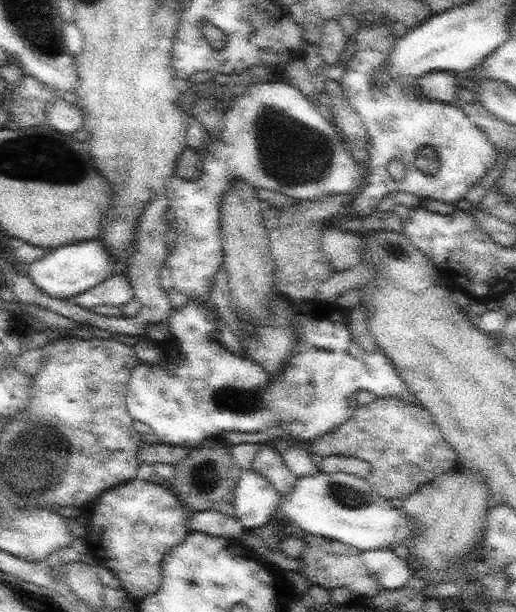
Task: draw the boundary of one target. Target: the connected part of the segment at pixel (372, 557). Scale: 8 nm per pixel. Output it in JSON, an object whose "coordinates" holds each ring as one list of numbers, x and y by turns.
{"coordinates":[[390,548,363,551,362,558,364,564,378,575,385,589,402,588,413,575,408,561,396,556]]}

